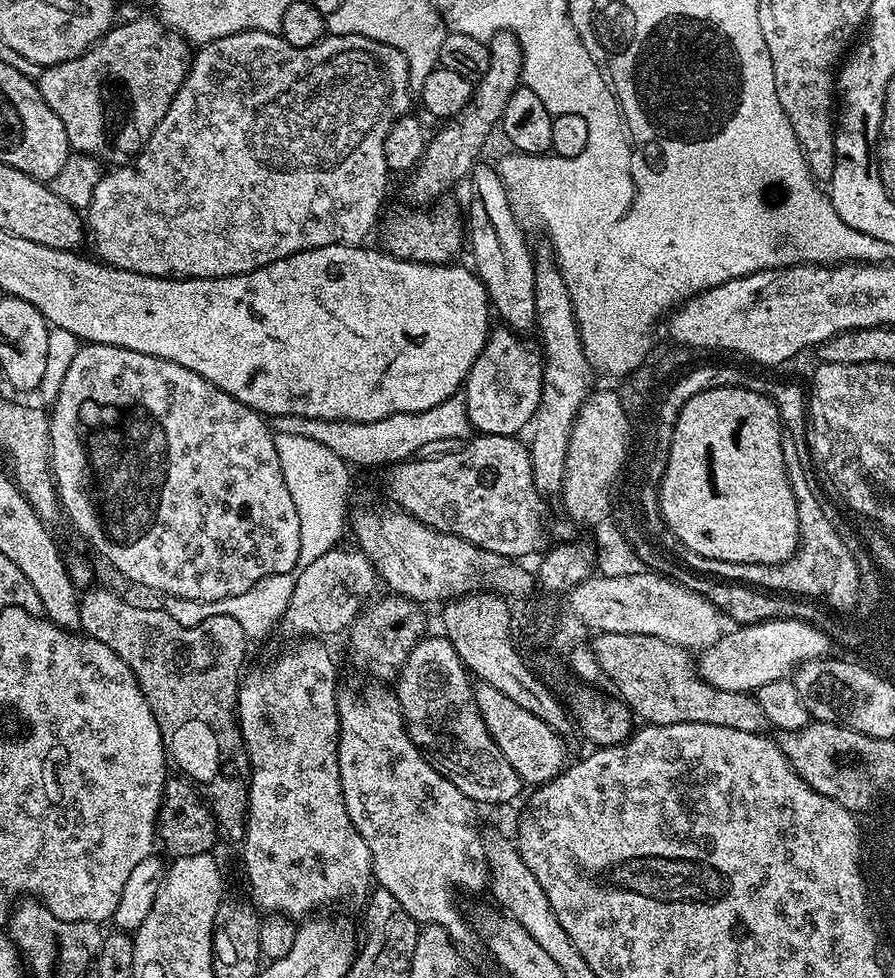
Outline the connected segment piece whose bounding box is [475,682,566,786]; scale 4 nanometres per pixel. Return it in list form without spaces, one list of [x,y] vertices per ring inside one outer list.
[[[483,682],[475,685],[478,710],[483,722],[496,743],[496,751],[510,762],[510,766],[523,780],[525,785],[539,786],[560,775],[566,767],[564,760],[565,741],[542,718],[530,714],[530,710],[522,710],[506,694],[494,690],[494,686]]]

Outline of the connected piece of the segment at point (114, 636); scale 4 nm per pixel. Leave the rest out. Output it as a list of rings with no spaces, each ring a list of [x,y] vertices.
[[[95,588],[80,596],[79,631],[87,639],[110,646],[110,650],[130,666],[154,714],[154,722],[158,722],[171,763],[180,767],[184,771],[181,773],[198,786],[205,804],[216,815],[217,829],[236,842],[243,841],[244,826],[248,823],[248,782],[252,778],[252,768],[248,764],[248,747],[240,733],[236,697],[245,671],[244,651],[250,645],[249,637],[244,635],[239,622],[229,616],[211,616],[191,628],[182,626],[163,607],[139,608],[108,588]]]

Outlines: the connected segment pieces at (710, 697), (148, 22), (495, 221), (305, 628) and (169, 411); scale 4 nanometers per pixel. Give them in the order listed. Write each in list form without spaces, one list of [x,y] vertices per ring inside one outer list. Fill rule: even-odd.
[[[601,632],[591,637],[590,647],[596,655],[596,664],[600,667],[603,679],[608,679],[614,687],[617,688],[619,699],[627,704],[632,710],[633,717],[639,718],[644,724],[677,724],[678,722],[706,722],[710,726],[730,726],[734,730],[746,730],[747,732],[763,733],[769,727],[769,722],[764,716],[764,711],[756,702],[755,695],[747,692],[727,692],[726,690],[718,690],[714,686],[710,686],[706,681],[701,680],[699,675],[694,671],[694,660],[691,655],[683,648],[676,648],[670,642],[662,642],[662,638],[650,638],[646,634],[610,634],[609,632]]]
[[[144,14],[137,20],[117,23],[97,44],[81,56],[61,64],[49,64],[40,79],[42,98],[62,118],[66,138],[77,153],[99,158],[105,165],[127,164],[138,155],[158,122],[166,114],[170,102],[178,94],[182,82],[188,77],[190,45],[178,32],[169,30],[155,15]]]
[[[485,162],[472,165],[472,201],[466,208],[466,240],[472,244],[474,271],[484,283],[491,307],[501,316],[503,323],[517,334],[533,331],[536,323],[534,306],[534,270],[536,261],[533,249],[528,249],[524,232],[516,221],[517,209],[508,197],[508,187],[502,182],[499,171]]]
[[[344,547],[330,549],[322,558],[315,559],[310,566],[295,573],[294,594],[290,594],[283,623],[288,624],[294,635],[300,636],[296,638],[325,638],[335,632],[343,633],[360,615],[362,605],[369,599],[367,596],[378,585],[376,567],[368,557],[355,547]]]
[[[85,343],[72,356],[72,361],[68,364],[68,369],[64,372],[64,377],[60,380],[60,393],[56,396],[56,405],[50,408],[50,419],[52,422],[52,474],[56,478],[56,490],[60,493],[60,502],[66,516],[72,519],[72,524],[92,543],[92,548],[100,556],[105,556],[122,575],[128,580],[133,580],[136,584],[141,584],[144,588],[153,588],[156,592],[165,592],[163,595],[168,598],[181,600],[199,600],[201,602],[211,602],[214,600],[225,600],[231,596],[242,594],[250,590],[262,578],[267,576],[277,576],[287,572],[297,571],[298,550],[299,550],[299,522],[298,513],[294,508],[294,501],[290,498],[290,491],[286,488],[286,481],[283,478],[282,466],[279,465],[278,451],[275,449],[275,435],[270,427],[269,421],[255,412],[250,406],[238,402],[230,394],[226,394],[218,386],[214,386],[206,378],[202,378],[194,370],[186,366],[178,366],[169,360],[163,360],[157,356],[147,356],[134,350],[126,350],[118,346],[109,344]]]

